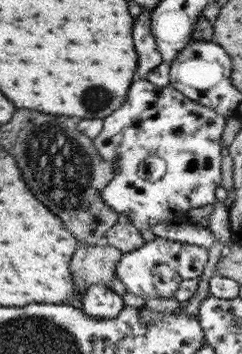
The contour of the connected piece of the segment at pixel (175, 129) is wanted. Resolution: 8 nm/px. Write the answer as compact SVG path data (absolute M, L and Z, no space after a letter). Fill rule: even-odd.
M147 79L134 81L127 103L105 119L103 132L95 139L104 161L118 165L119 168L116 179L104 190L103 197L106 198L107 204L120 211L122 218L139 230L151 229L162 222L177 223L178 219L173 217L176 213L188 214L191 209L214 204L217 199L216 189L220 187L222 179L221 139L225 124L226 118L223 114L192 101L170 84L168 87L158 87ZM150 157L159 157L165 161L167 172L156 181L146 182L140 177L140 167Z

